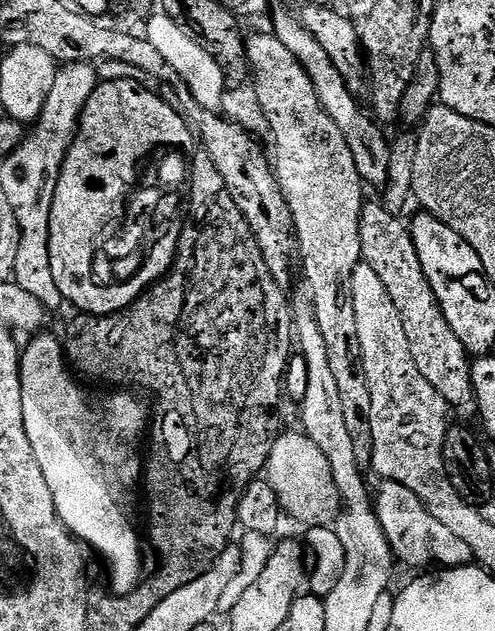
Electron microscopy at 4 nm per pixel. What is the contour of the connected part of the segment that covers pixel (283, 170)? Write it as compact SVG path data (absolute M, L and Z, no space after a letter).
M256 32L247 39L248 64L258 102L265 112L271 130L270 138L276 141L274 150L274 169L276 179L284 193L286 204L292 212L292 223L296 228L298 258L304 261L304 278L308 281L308 290L312 293L310 305L316 313L318 328L322 328L322 340L326 344L326 356L330 359L330 369L338 383L338 397L342 400L342 417L346 419L346 429L354 447L354 460L358 460L360 469L372 470L372 449L374 432L370 432L370 384L366 380L366 368L362 356L362 344L358 340L358 320L354 317L352 299L352 277L354 268L361 265L362 236L360 235L360 217L366 201L365 183L354 164L354 152L346 144L346 136L330 120L310 76L294 60L286 44L276 38L272 32Z

